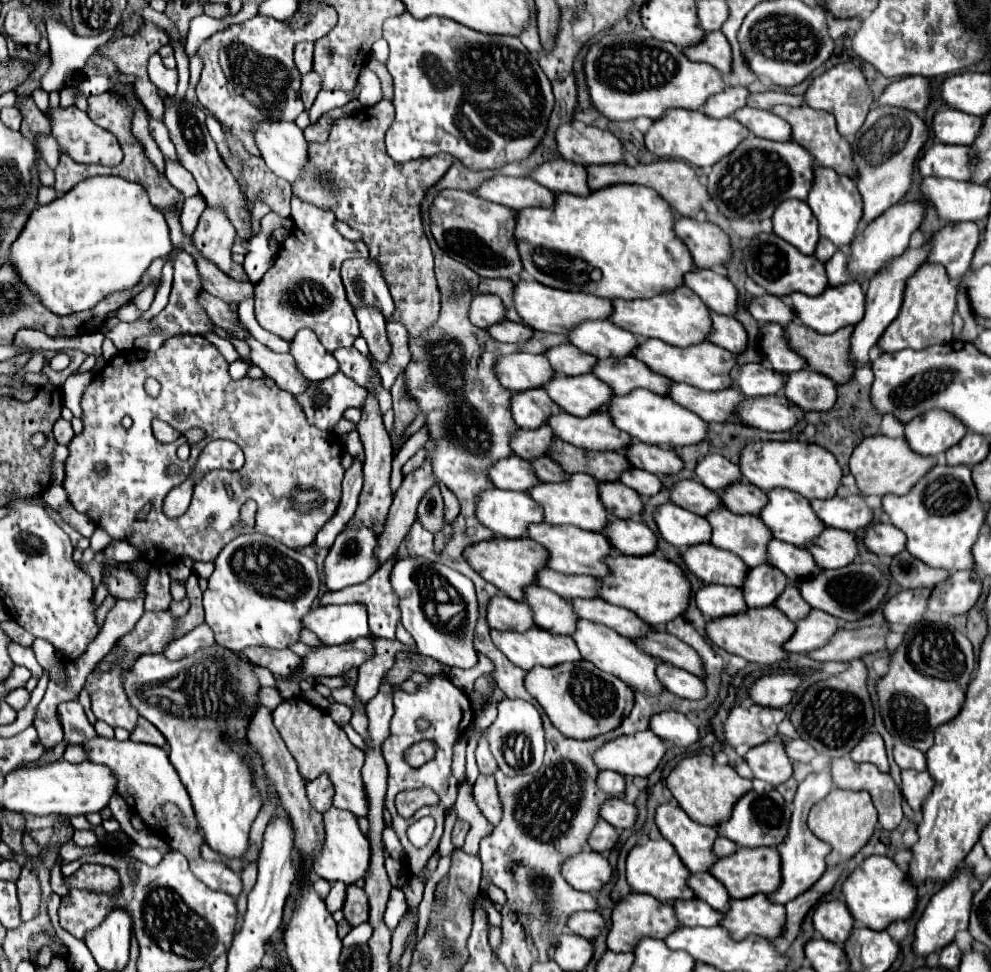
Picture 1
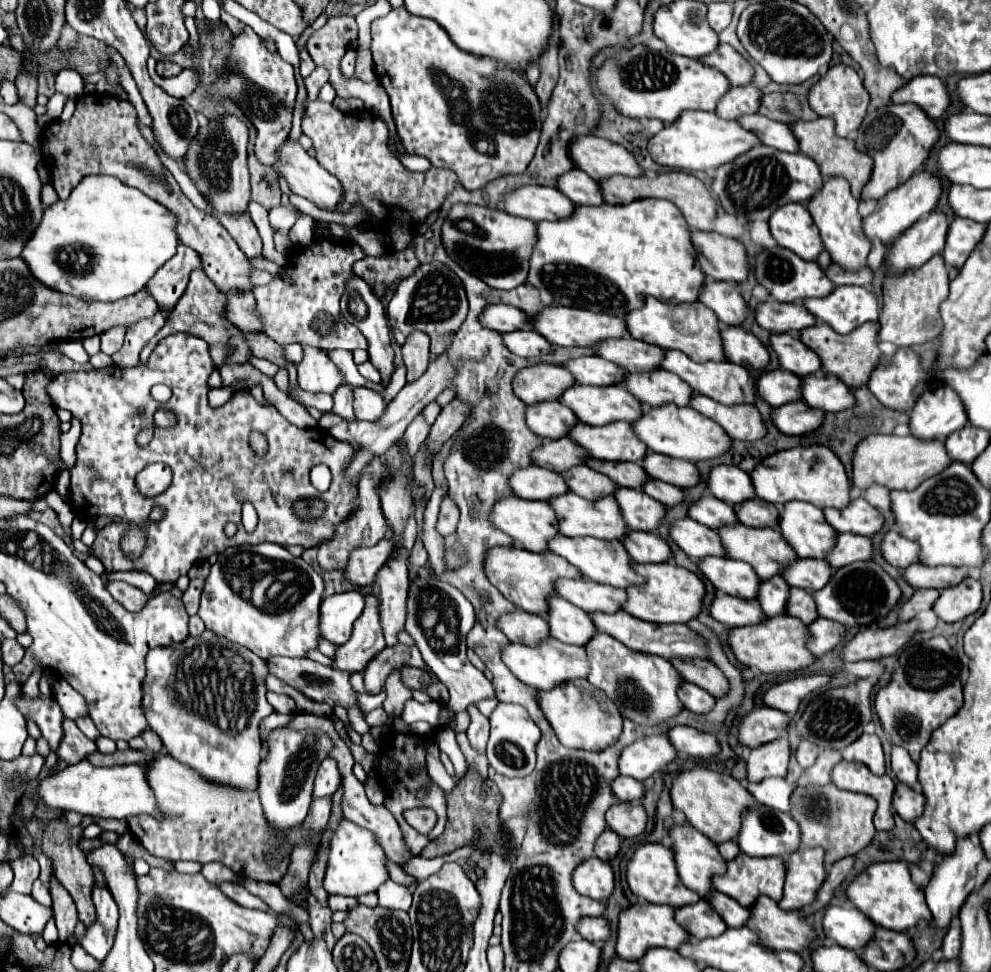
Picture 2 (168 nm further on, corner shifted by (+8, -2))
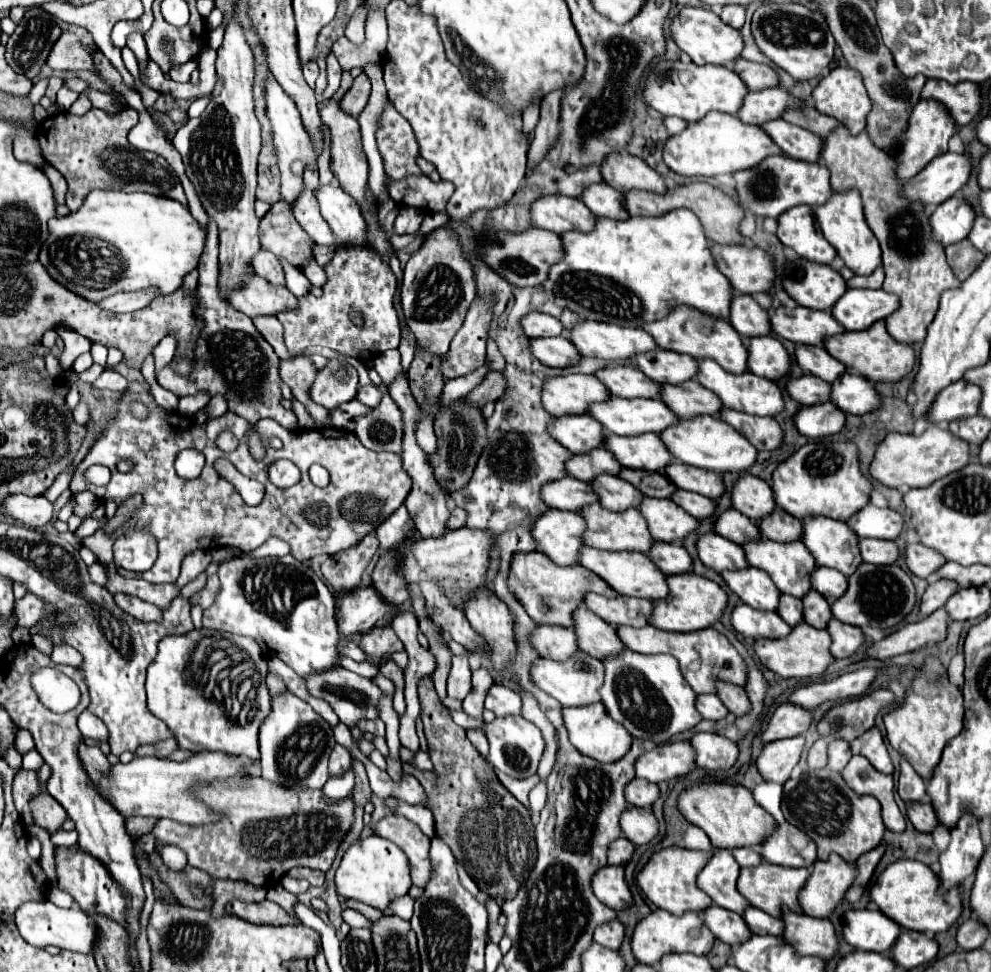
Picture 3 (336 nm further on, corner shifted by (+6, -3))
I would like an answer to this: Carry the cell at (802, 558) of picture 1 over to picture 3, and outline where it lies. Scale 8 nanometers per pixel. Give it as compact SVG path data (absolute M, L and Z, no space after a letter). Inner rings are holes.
M815 567L811 575L811 589L819 591L829 603L845 593L847 587L847 577L841 575L837 569L829 567Z

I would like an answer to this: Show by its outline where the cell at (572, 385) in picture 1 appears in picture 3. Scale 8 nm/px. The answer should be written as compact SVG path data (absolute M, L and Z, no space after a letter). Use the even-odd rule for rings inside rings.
M607 397L605 401L591 403L587 413L597 419L607 433L615 435L641 435L661 433L677 421L675 413L661 399L621 399Z

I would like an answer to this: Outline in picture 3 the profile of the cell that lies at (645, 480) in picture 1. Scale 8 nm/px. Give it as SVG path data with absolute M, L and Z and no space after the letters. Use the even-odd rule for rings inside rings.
M677 489L671 495L671 501L675 501L679 507L683 507L689 515L703 519L703 517L711 517L715 511L715 505L709 497L703 497L699 493L693 491L685 491L685 489Z

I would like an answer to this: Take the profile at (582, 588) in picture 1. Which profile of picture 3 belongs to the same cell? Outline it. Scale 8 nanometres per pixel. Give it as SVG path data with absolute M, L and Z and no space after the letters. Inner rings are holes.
M585 593L583 599L585 607L599 615L603 621L611 625L631 625L631 627L645 627L651 615L651 601L641 597L603 597L597 593Z

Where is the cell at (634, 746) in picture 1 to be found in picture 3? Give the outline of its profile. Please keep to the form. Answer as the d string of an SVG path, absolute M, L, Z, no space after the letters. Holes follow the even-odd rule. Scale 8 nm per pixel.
M675 741L657 745L651 751L645 751L635 761L635 773L641 779L651 783L669 781L691 771L695 763L695 753L687 741Z

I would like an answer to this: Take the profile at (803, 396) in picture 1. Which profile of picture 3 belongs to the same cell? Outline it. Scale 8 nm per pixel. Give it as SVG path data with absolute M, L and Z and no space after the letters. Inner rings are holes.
M855 373L839 375L831 383L831 401L843 413L853 413L853 415L869 413L881 403L877 391L869 385L869 381Z

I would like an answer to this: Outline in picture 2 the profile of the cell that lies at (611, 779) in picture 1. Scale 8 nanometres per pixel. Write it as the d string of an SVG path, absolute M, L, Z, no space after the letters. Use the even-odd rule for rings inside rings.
M627 776L615 778L611 788L613 788L613 794L617 798L621 798L621 802L641 802L643 792L645 792L643 782L635 780L635 778L627 778Z

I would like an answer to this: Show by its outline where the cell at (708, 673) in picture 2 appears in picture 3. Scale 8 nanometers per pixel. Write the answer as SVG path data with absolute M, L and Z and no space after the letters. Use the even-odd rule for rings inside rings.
M717 683L717 697L735 715L745 715L751 709L751 703L747 699L745 689L737 687L733 683Z

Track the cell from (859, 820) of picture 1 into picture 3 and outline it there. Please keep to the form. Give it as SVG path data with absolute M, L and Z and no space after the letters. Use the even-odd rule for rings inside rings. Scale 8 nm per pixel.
M829 769L807 771L799 779L789 779L783 785L781 811L785 819L797 829L805 831L817 845L817 857L827 859L829 853L841 855L845 861L853 863L861 853L877 847L883 839L885 825L881 821L881 805L875 797L847 795L853 789L847 787L843 777Z

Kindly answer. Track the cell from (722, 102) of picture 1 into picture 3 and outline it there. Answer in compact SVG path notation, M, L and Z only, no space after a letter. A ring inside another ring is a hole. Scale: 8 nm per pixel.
M769 87L765 91L747 93L741 111L737 111L737 117L743 123L761 125L765 121L777 119L787 107L799 107L799 101L781 87Z

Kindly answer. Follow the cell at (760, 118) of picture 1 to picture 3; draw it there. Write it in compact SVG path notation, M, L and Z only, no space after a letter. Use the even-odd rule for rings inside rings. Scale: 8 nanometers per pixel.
M773 119L761 125L767 135L779 145L779 149L793 157L793 159L801 159L801 161L817 161L819 159L819 151L821 151L821 137L813 135L807 129L801 129L797 125L791 125L783 119Z

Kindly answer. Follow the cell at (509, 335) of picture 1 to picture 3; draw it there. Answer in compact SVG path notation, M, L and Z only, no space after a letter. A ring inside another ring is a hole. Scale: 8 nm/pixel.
M561 335L529 339L529 351L533 353L533 357L549 367L569 367L575 365L577 359L581 359L573 343L569 343L569 339Z

